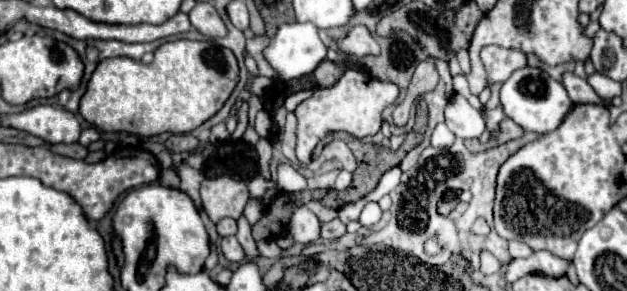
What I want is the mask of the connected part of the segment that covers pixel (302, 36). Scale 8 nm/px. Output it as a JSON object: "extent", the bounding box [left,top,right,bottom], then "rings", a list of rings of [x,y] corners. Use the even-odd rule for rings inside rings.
{"extent":[264,23,326,81],"rings":[[[288,23],[280,25],[278,33],[270,41],[270,45],[264,51],[268,63],[278,71],[278,77],[288,81],[288,79],[298,79],[302,75],[312,73],[320,61],[326,59],[326,45],[318,37],[318,29],[312,23]]]}

